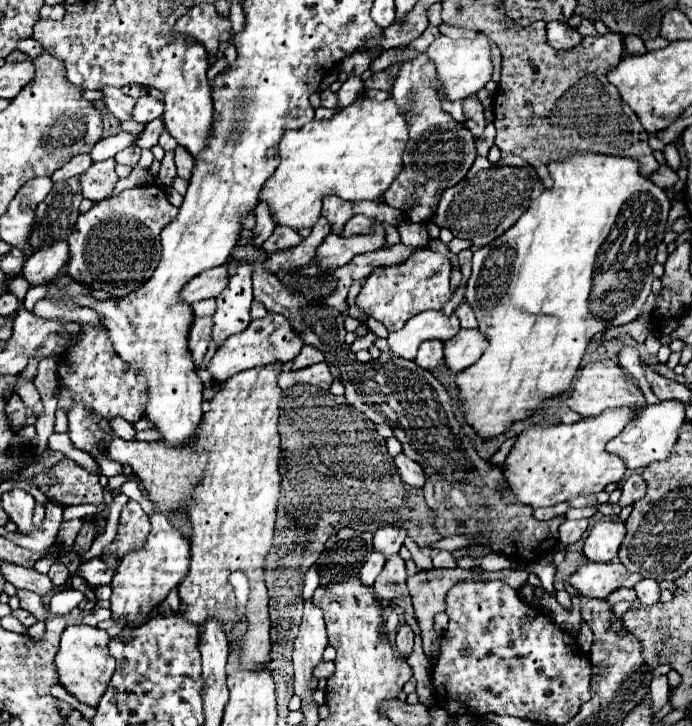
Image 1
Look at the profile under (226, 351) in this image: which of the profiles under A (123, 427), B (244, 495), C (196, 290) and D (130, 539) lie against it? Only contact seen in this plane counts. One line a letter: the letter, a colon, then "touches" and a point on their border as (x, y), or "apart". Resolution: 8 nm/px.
A: apart
B: touches (252, 367)
C: apart
D: apart

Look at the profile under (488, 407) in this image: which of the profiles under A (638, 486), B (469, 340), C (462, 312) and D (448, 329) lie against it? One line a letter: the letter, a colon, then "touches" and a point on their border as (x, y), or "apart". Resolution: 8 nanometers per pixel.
A: apart
B: touches (482, 353)
C: touches (473, 311)
D: apart

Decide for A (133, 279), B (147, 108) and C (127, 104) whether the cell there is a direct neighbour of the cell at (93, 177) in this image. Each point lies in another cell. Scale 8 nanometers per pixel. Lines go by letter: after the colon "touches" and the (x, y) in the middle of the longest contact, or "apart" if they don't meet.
A: touches (101, 200)
B: apart
C: apart

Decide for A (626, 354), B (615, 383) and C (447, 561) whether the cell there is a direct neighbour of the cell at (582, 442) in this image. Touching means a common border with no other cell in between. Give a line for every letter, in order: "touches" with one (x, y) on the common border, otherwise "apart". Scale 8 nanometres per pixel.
A: apart
B: touches (609, 408)
C: apart

